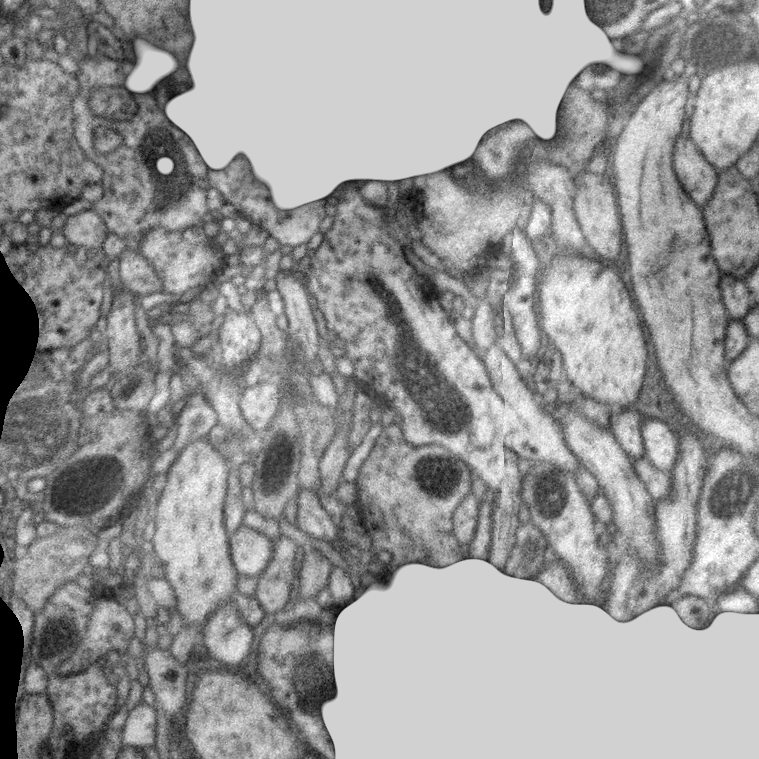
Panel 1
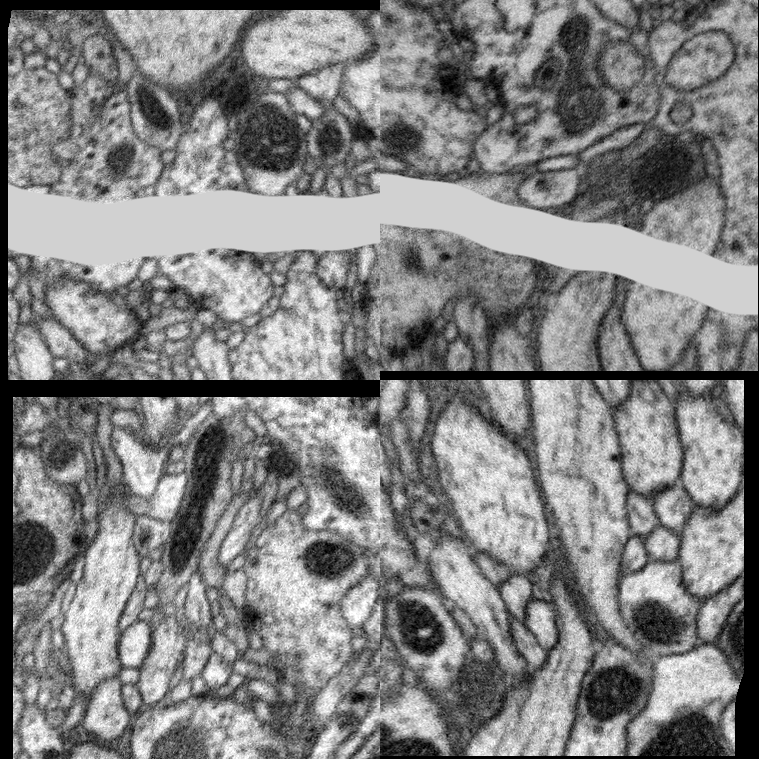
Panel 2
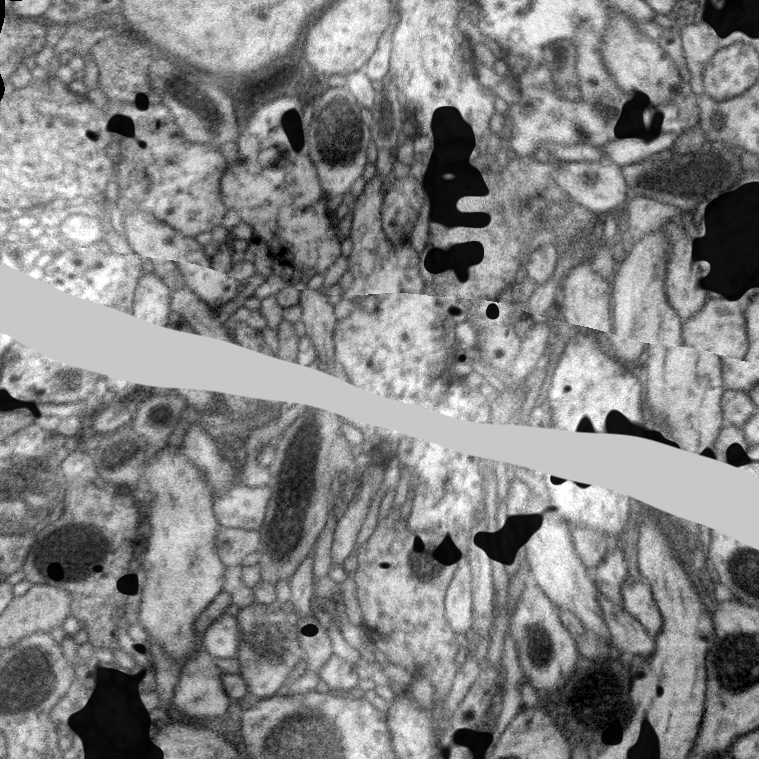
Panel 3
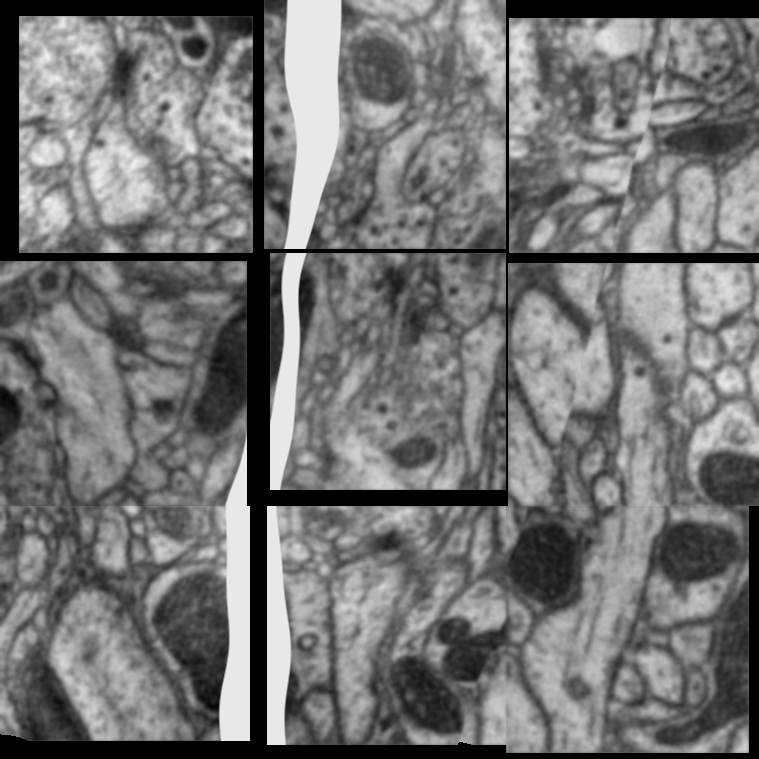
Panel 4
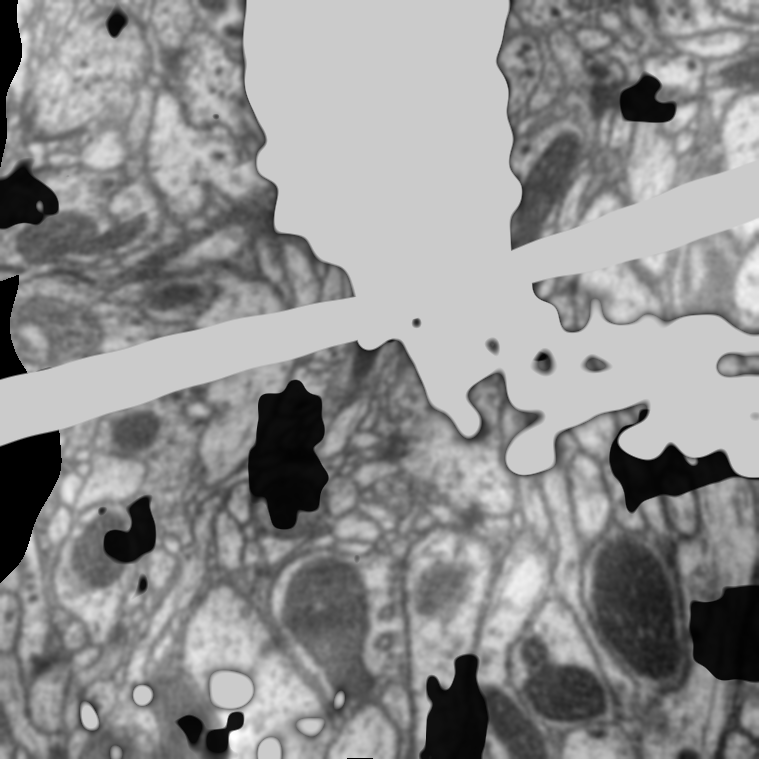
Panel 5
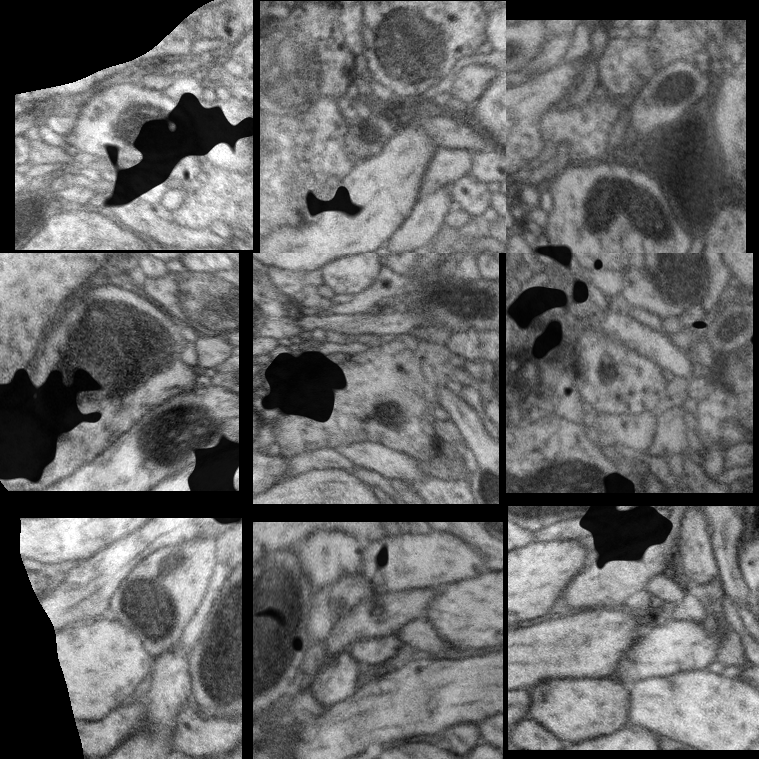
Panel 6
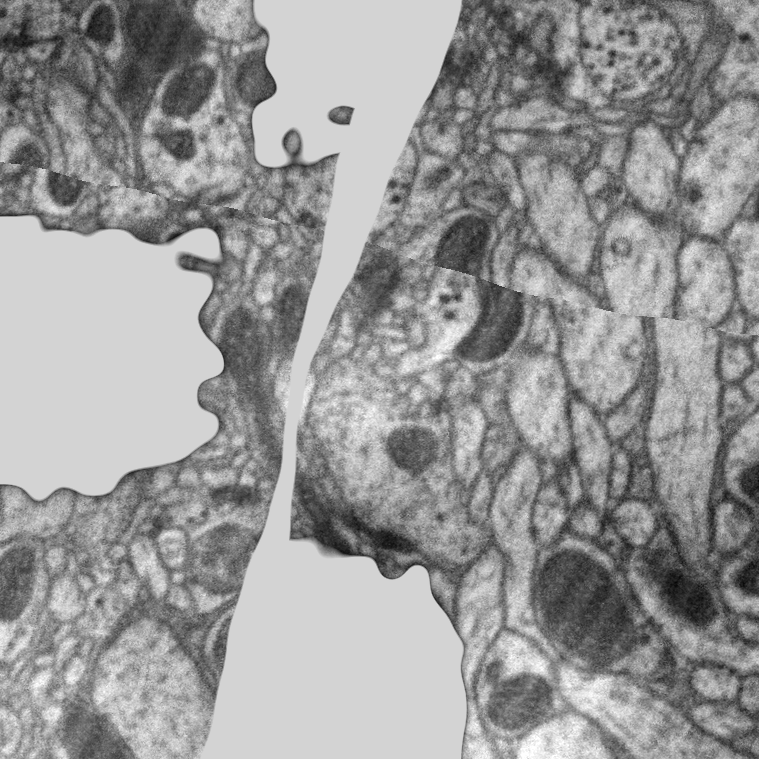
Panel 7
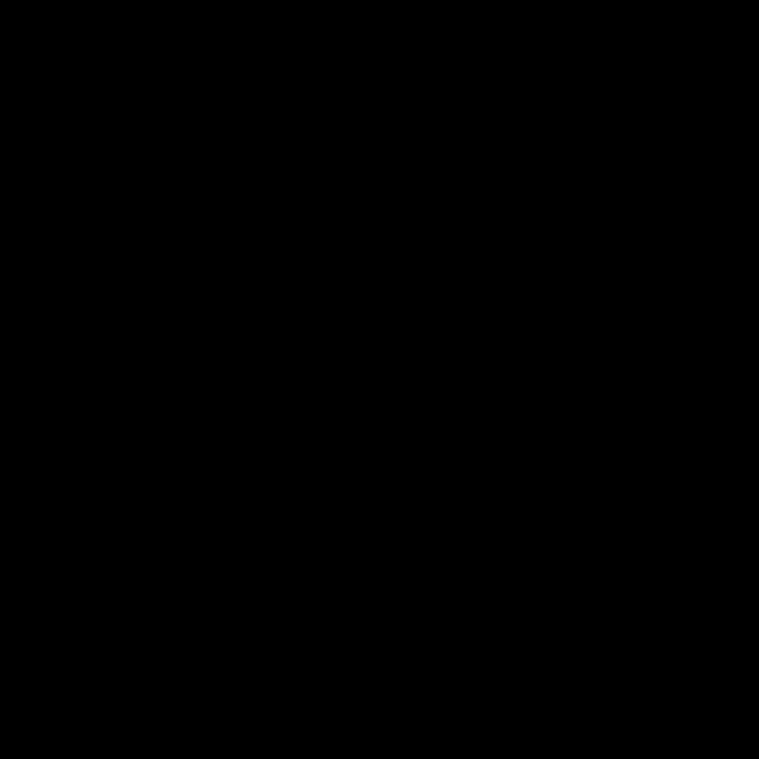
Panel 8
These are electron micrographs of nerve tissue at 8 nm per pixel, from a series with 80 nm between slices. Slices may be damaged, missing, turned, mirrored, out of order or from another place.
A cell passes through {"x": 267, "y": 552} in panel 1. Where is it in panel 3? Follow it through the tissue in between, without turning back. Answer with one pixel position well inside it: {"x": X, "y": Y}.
{"x": 221, "y": 642}

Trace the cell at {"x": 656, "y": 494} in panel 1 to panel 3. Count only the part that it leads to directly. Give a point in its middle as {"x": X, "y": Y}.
{"x": 625, "y": 635}

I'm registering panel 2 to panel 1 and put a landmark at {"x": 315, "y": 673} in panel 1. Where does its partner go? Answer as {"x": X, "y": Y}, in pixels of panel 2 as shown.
{"x": 182, "y": 755}

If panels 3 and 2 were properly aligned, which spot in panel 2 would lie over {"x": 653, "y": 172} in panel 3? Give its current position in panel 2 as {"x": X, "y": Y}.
{"x": 605, "y": 169}

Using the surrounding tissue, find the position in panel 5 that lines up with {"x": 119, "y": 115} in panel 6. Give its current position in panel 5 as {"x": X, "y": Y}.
{"x": 86, "y": 573}

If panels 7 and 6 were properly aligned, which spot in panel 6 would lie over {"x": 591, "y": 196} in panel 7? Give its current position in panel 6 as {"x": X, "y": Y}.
{"x": 654, "y": 591}

